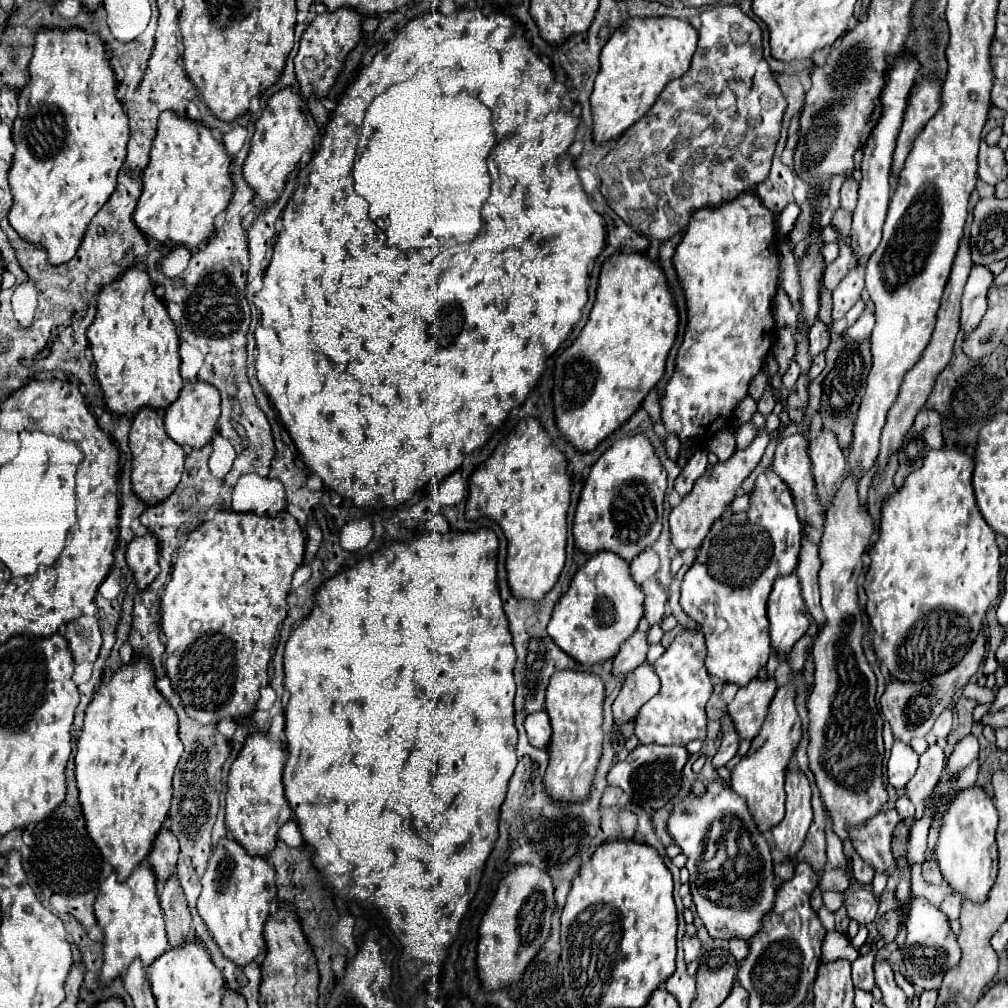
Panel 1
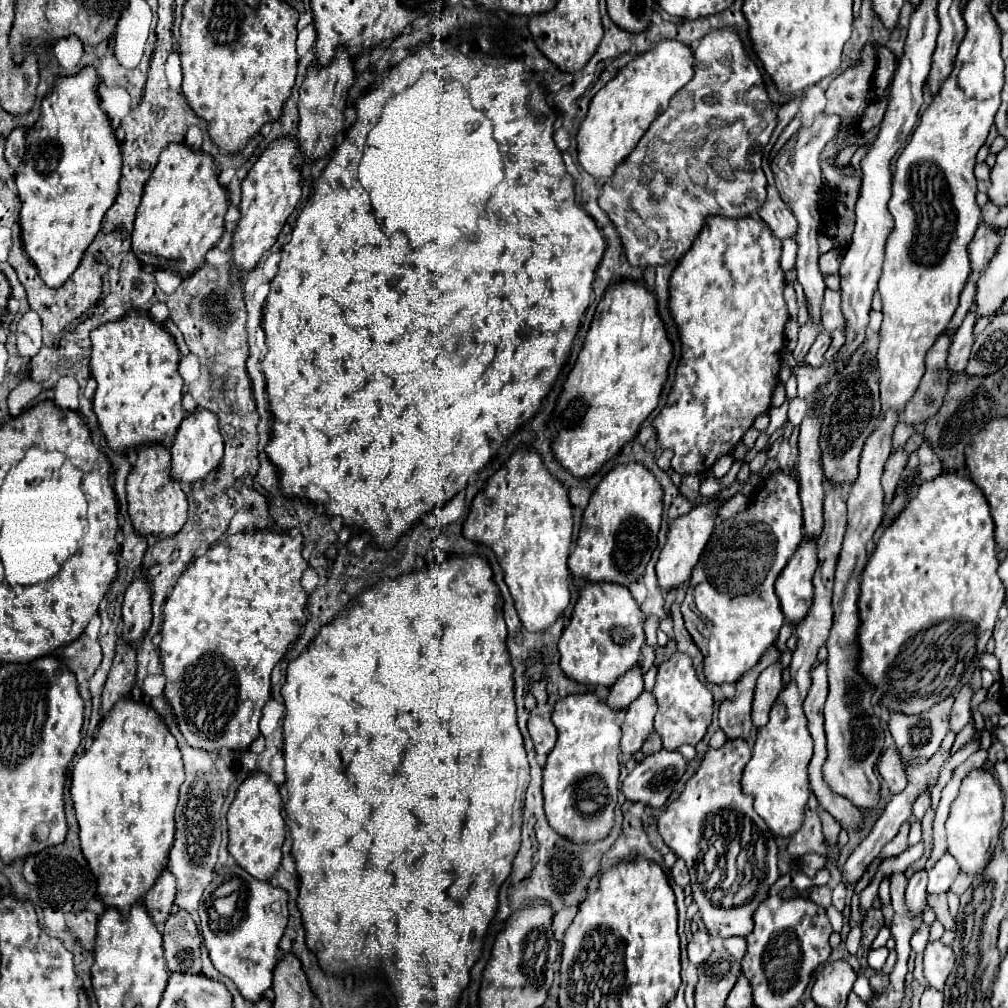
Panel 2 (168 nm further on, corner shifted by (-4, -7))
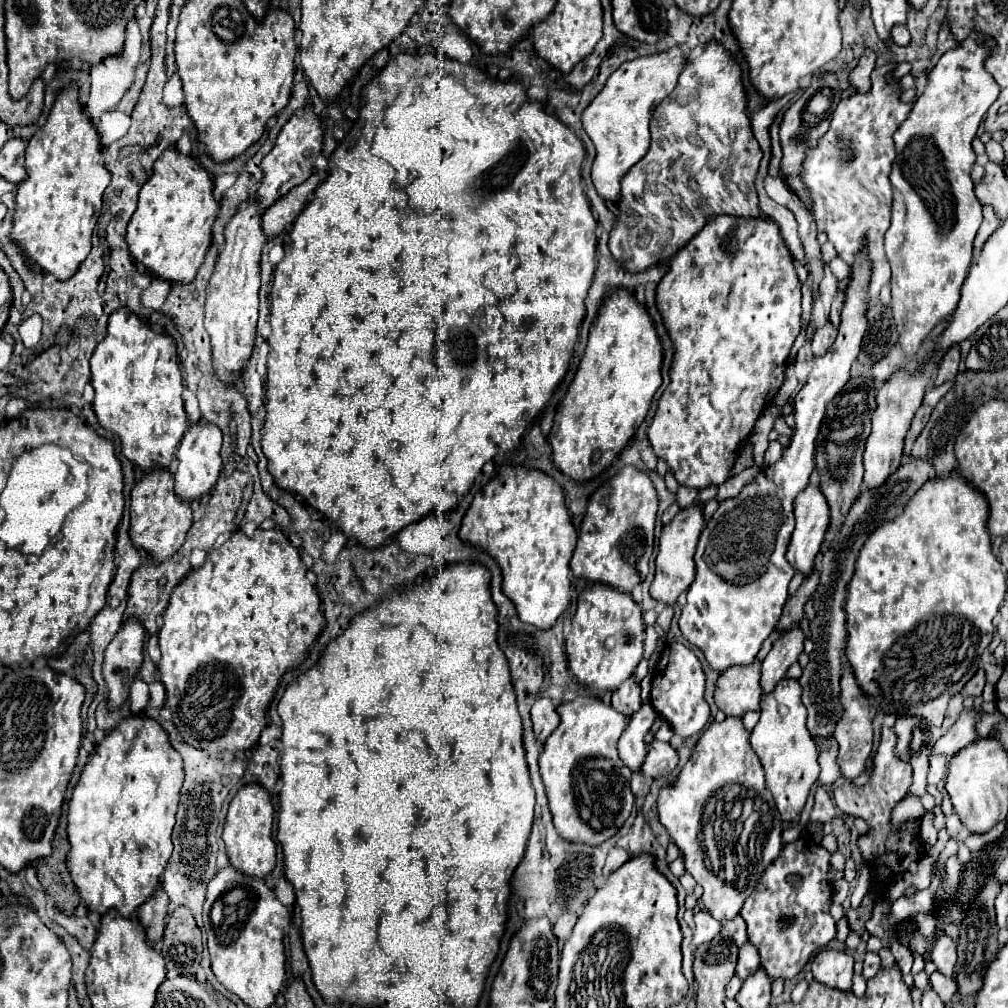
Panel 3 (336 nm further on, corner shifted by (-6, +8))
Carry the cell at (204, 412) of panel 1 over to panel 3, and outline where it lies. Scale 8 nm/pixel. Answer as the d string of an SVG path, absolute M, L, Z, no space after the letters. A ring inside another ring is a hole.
M199 421L197 425L189 425L189 431L185 433L179 449L177 449L177 473L175 473L175 495L185 501L201 501L211 487L217 483L219 471L221 471L221 431L215 425L205 425L205 421Z

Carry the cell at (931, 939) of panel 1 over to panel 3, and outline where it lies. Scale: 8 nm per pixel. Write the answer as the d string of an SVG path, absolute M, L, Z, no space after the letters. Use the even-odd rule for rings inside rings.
M947 935L939 937L933 943L929 957L935 963L937 971L941 971L943 975L953 975L953 969L957 963L957 951L955 951L955 943Z

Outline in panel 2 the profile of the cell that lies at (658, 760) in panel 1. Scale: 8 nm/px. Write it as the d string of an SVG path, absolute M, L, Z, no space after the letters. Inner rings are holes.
M659 750L645 756L635 770L621 782L621 792L629 802L643 802L661 808L677 780L685 774L687 760L679 752Z

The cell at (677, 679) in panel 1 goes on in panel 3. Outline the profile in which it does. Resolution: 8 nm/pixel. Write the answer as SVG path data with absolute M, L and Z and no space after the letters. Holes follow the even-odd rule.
M677 641L669 643L663 649L655 675L653 675L653 687L651 687L653 709L663 719L667 719L667 723L671 725L673 731L677 731L679 737L687 739L687 737L699 733L709 719L709 705L707 705L703 693L705 693L705 673L701 669L699 659L685 645L677 643Z

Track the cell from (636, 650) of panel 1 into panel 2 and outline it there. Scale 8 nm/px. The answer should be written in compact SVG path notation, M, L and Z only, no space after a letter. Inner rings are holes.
M637 664L633 668L629 668L629 672L625 672L623 676L617 678L617 682L611 686L607 704L613 710L623 710L641 692L643 692L643 672L641 672L641 666Z

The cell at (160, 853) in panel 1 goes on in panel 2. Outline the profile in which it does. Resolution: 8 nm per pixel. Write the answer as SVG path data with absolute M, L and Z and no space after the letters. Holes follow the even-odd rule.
M163 868L155 886L145 894L143 904L157 924L167 920L173 900L175 900L175 888L177 888L175 876L169 872L169 868Z

